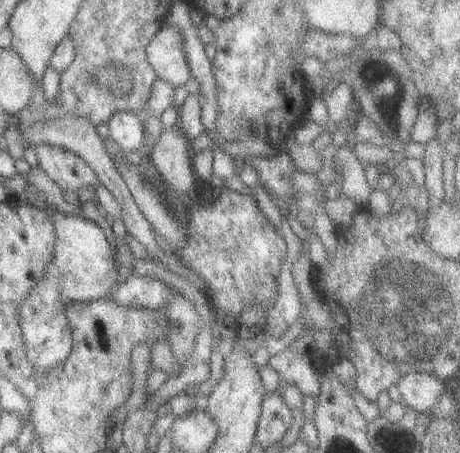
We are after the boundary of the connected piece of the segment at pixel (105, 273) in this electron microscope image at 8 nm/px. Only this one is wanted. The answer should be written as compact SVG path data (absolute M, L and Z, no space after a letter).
M36 191L36 194L40 198L34 198L31 205L49 217L49 222L53 227L54 241L51 258L45 263L42 277L20 301L18 325L28 364L32 366L32 370L36 374L46 374L48 370L60 366L71 350L71 333L66 328L64 320L65 306L71 302L87 302L106 298L120 280L117 277L117 265L112 259L113 251L110 250L102 229L96 223L85 220L83 217L66 215L57 211L53 205L46 204L40 192Z

